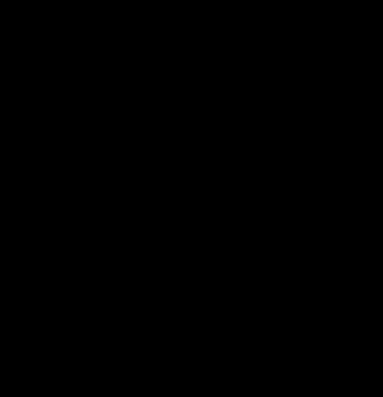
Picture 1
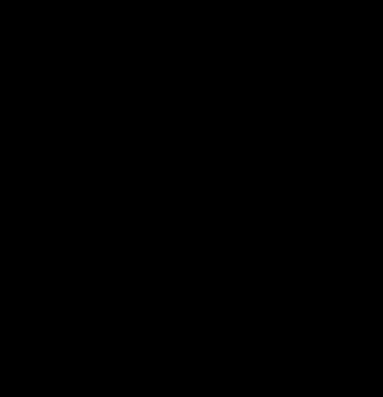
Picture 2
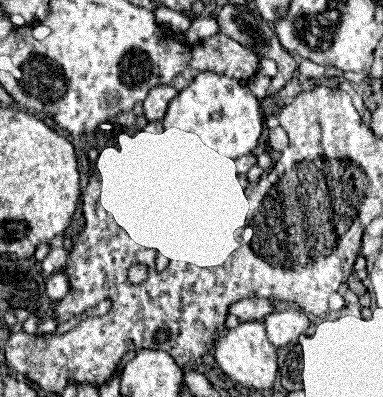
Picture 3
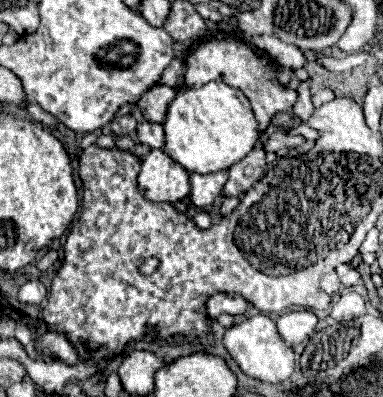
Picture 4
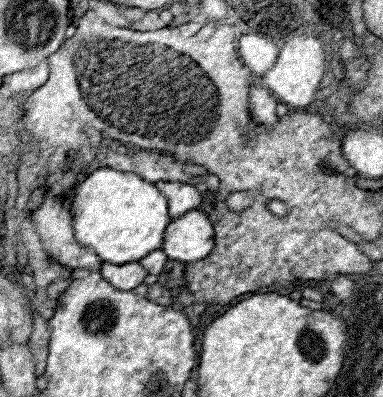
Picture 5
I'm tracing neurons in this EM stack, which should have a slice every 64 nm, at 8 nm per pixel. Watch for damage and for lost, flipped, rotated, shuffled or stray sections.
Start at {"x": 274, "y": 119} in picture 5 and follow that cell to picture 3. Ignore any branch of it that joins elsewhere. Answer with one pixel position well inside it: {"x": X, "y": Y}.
{"x": 249, "y": 310}

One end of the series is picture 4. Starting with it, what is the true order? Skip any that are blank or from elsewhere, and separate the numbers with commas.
4, 5, 3

